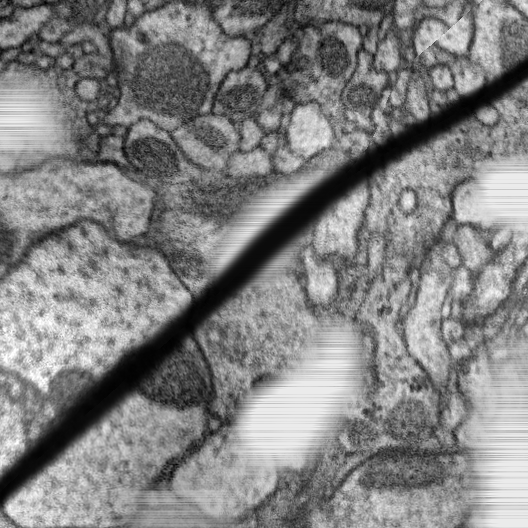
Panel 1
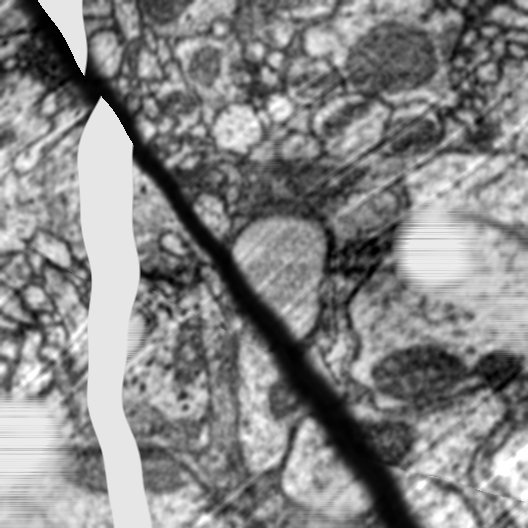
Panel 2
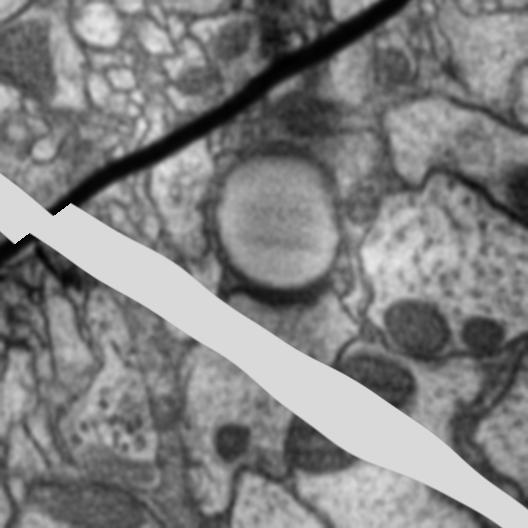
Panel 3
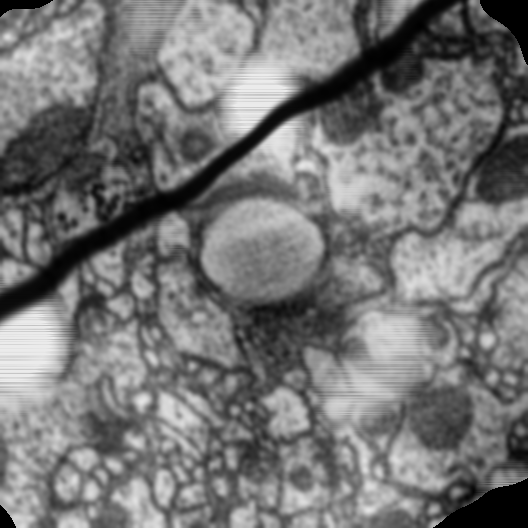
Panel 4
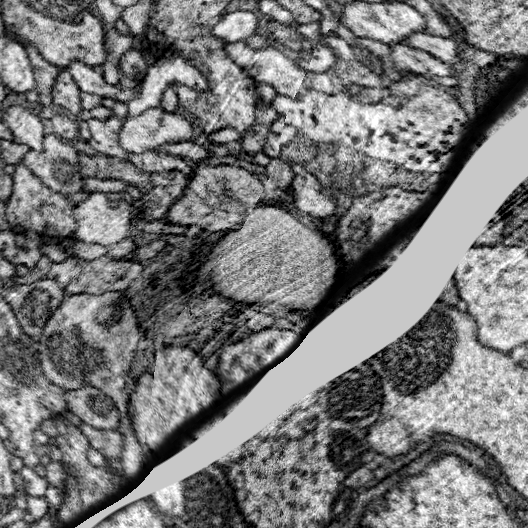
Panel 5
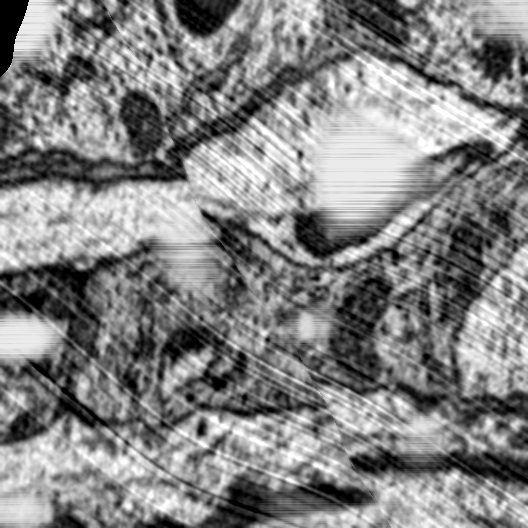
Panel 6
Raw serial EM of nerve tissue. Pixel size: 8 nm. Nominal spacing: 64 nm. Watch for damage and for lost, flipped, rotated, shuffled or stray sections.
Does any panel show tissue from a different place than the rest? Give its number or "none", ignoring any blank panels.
6

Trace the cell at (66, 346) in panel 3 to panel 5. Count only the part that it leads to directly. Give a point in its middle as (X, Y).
(270, 64)

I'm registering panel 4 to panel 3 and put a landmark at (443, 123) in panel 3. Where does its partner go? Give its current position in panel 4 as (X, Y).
(455, 266)

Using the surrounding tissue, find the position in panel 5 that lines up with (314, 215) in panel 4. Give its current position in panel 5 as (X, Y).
(285, 310)

